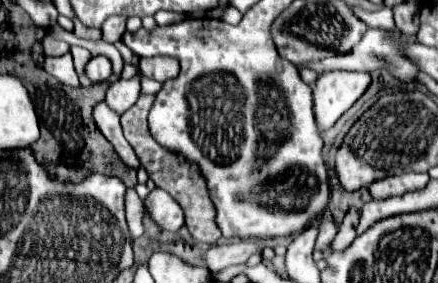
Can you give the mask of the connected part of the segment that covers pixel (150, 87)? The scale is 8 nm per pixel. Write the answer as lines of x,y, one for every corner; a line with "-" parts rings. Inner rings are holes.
139,71
137,75
141,77
141,93
145,93
145,95
155,95
155,93
161,89
161,83
159,83
159,81
143,75
141,71

